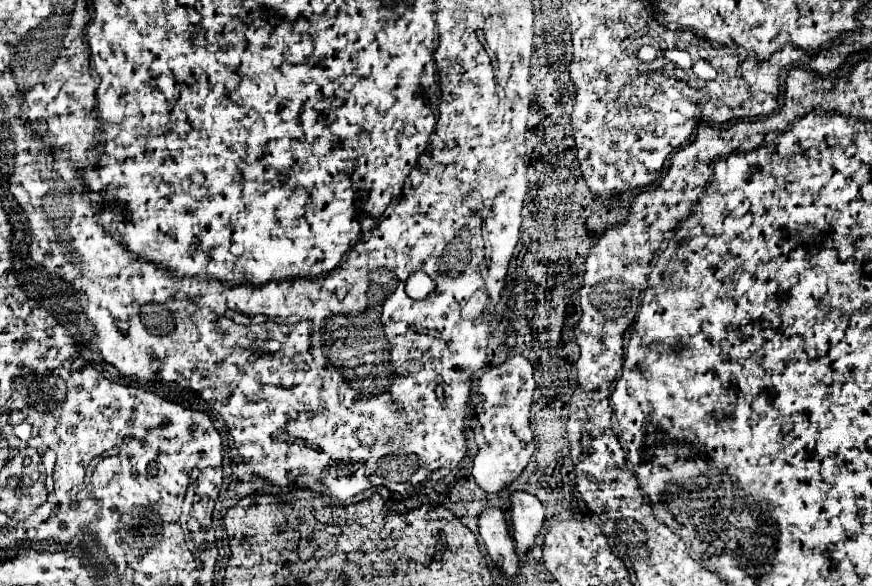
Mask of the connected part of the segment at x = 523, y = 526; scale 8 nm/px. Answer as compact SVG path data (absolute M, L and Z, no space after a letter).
M522 490L512 492L510 502L512 502L512 534L516 542L516 552L522 556L534 544L542 528L544 506L536 496Z

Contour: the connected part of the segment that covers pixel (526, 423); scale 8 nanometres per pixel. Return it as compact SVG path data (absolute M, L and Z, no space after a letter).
M510 356L502 364L490 368L476 380L476 392L472 394L470 430L474 432L478 452L474 456L472 476L486 492L500 492L508 486L528 464L534 452L534 440L530 430L530 406L532 392L536 388L532 376L532 364L522 356Z

